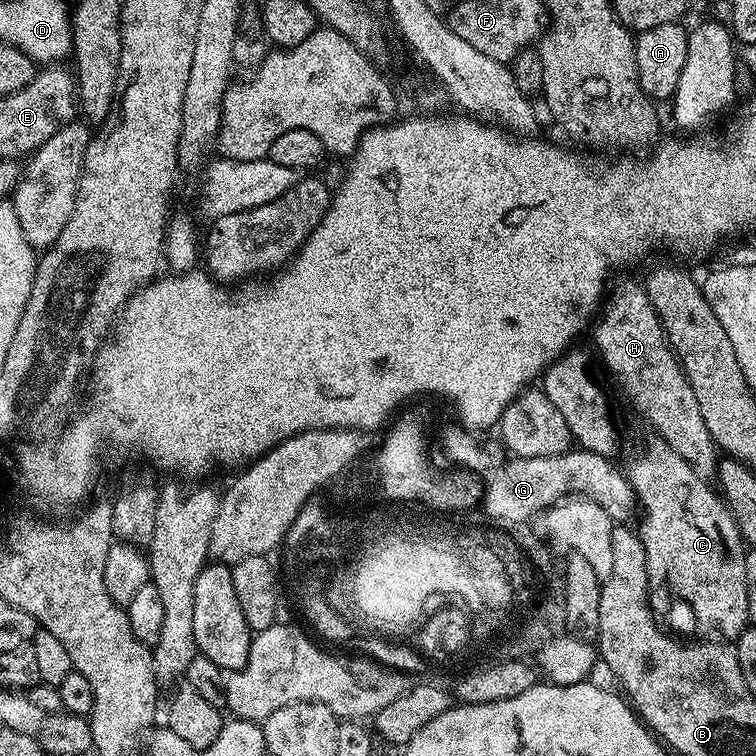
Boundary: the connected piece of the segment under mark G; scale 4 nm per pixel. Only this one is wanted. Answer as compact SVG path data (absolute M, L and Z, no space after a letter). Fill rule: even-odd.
M569 450L557 456L517 456L500 465L487 477L483 485L483 515L492 520L505 520L508 524L531 521L552 505L568 497L588 497L606 510L614 522L628 522L632 511L637 511L636 495L627 475L612 465L613 461L602 454L583 450Z

